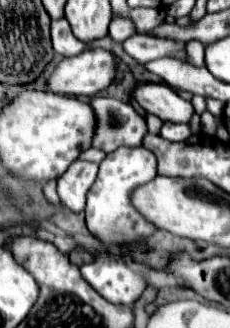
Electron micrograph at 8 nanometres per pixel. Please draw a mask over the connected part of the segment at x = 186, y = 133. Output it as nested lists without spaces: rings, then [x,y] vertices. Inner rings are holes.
[[[166,121],[160,135],[164,139],[168,139],[168,141],[186,141],[192,135],[192,131],[190,131],[190,125],[188,123],[172,123],[172,121]]]

